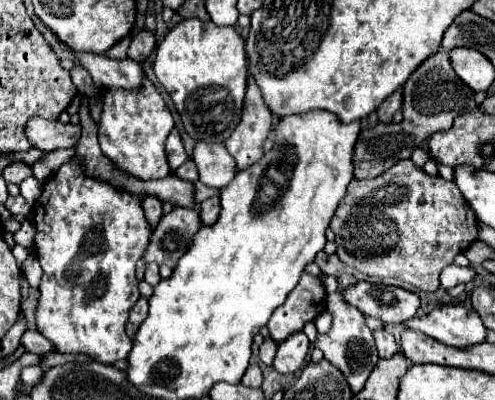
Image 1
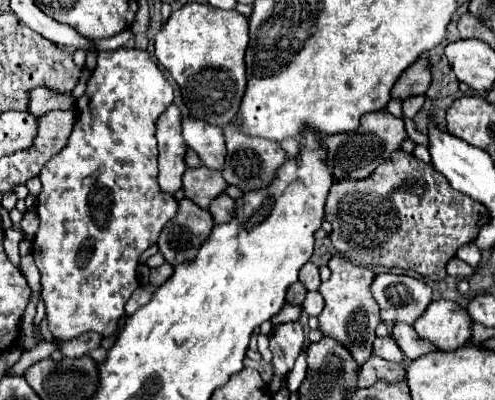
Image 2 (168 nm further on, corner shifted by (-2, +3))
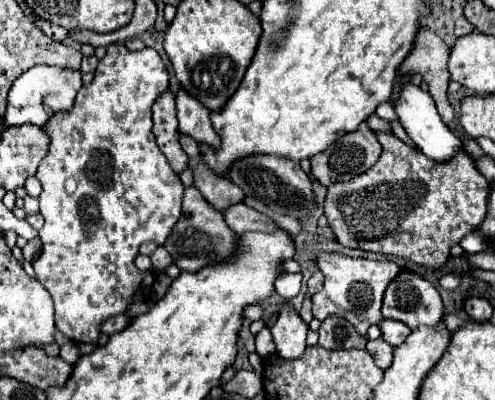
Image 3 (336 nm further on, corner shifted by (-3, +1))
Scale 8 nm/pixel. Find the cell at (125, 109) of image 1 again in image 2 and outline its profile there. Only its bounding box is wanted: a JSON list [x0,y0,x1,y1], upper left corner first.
[33,50,177,340]

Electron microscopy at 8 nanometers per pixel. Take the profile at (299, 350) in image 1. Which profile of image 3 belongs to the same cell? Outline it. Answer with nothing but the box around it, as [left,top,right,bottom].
[272,304,310,358]

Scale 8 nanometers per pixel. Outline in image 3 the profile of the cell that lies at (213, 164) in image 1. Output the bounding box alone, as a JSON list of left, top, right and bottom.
[176,88,216,142]

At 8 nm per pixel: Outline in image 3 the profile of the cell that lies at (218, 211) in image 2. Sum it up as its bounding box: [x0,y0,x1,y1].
[224,204,280,234]

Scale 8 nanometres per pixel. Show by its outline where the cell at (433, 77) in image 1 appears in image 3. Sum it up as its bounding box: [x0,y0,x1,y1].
[312,122,380,184]

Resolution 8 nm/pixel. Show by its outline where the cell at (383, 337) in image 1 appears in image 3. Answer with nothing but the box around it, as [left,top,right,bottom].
[366,338,394,370]

